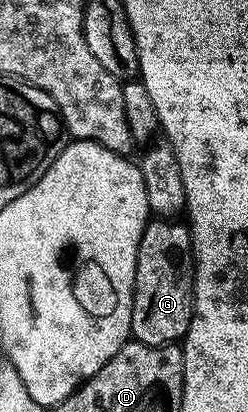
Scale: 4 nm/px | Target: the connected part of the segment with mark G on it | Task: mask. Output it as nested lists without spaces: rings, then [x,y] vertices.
[[[165,251],[158,265],[140,278],[133,299],[133,332],[144,345],[169,347],[172,341],[180,342],[193,321],[193,279],[195,265],[184,252]]]

